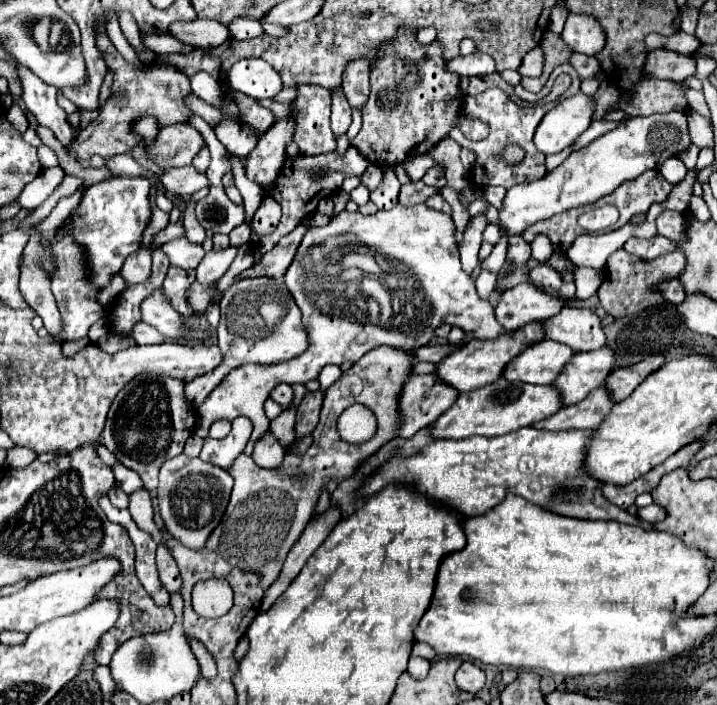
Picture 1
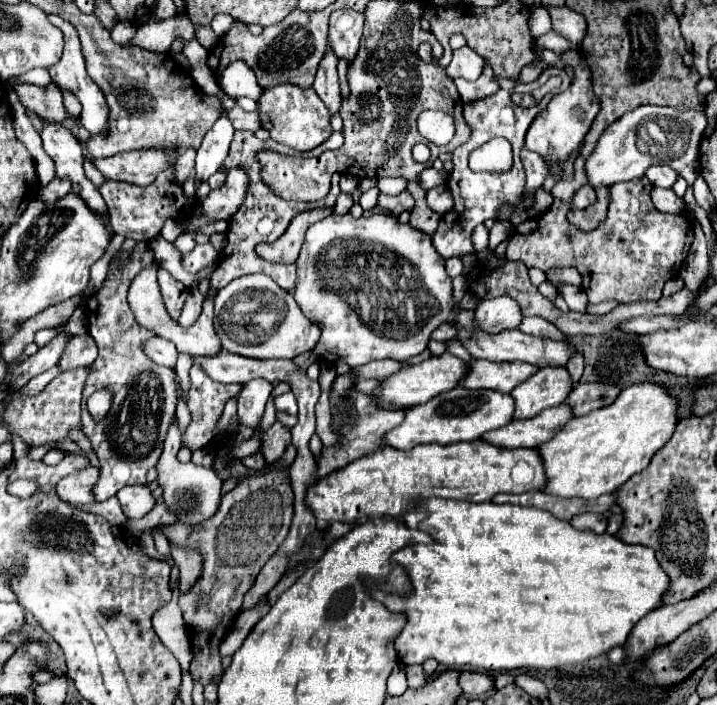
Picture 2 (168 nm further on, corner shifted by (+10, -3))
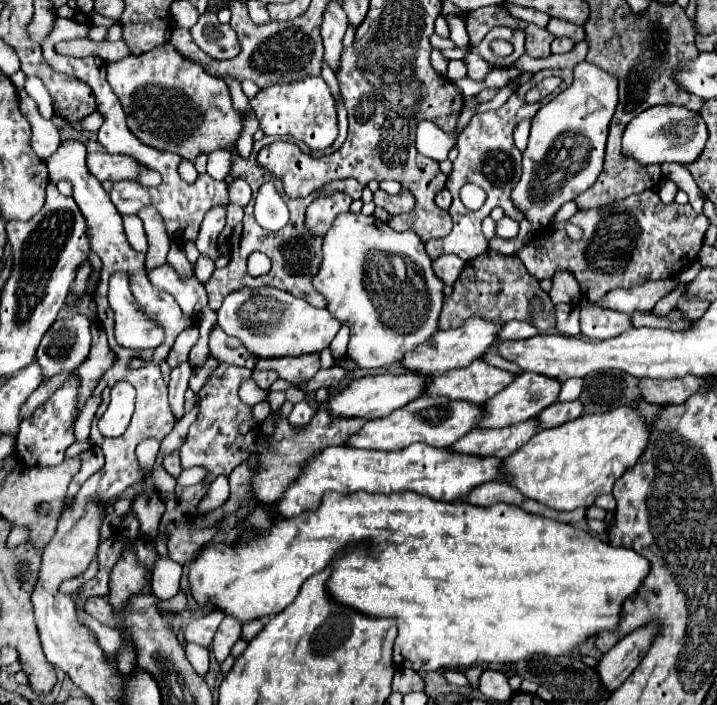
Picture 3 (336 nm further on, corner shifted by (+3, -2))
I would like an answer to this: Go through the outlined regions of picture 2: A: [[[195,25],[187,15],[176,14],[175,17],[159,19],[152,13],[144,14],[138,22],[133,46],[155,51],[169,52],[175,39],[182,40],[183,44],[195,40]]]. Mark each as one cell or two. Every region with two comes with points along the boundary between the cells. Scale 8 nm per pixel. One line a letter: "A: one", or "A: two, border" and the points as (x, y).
A: one

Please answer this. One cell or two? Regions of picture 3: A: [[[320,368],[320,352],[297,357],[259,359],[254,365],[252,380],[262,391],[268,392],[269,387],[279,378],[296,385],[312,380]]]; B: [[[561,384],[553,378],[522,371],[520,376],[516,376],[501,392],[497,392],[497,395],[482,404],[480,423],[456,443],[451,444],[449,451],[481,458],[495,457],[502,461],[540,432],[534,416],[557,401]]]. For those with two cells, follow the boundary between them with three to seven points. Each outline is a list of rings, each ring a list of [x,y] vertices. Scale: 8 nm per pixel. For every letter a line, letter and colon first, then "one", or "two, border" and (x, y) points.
A: two, border (254, 371), (273, 370), (279, 377)
B: two, border (533, 419), (530, 418), (501, 427), (475, 428)

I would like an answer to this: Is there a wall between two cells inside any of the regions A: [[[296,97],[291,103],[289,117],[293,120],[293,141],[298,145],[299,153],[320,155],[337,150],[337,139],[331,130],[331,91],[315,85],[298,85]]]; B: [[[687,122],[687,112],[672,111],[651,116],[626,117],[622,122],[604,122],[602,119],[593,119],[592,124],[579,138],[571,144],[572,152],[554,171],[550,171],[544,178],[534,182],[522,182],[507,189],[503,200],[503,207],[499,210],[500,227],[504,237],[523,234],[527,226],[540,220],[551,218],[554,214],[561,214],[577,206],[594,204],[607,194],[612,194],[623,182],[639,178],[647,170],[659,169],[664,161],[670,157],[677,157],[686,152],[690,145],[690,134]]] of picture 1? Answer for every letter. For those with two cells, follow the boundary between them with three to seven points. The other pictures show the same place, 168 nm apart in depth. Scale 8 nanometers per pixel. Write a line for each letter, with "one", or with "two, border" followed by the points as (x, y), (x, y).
A: one
B: two, border (619, 125), (595, 137), (587, 145), (574, 151)

